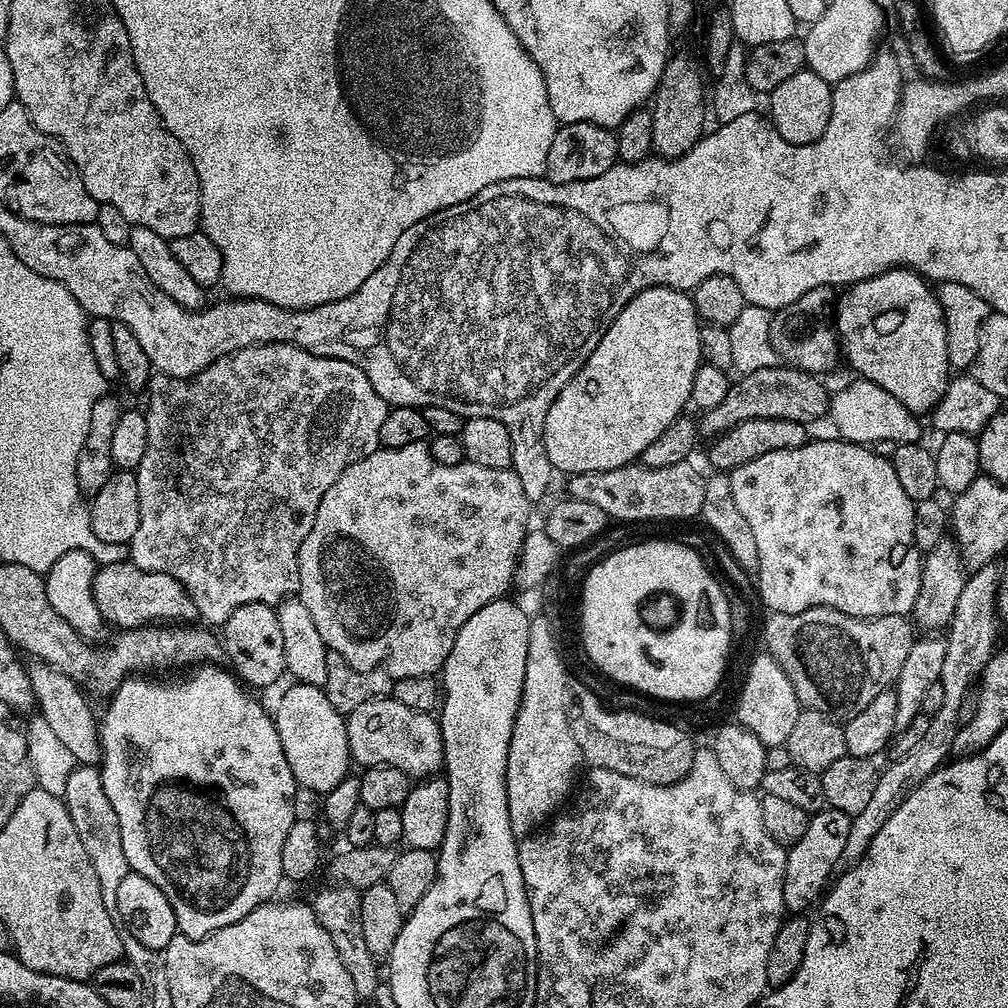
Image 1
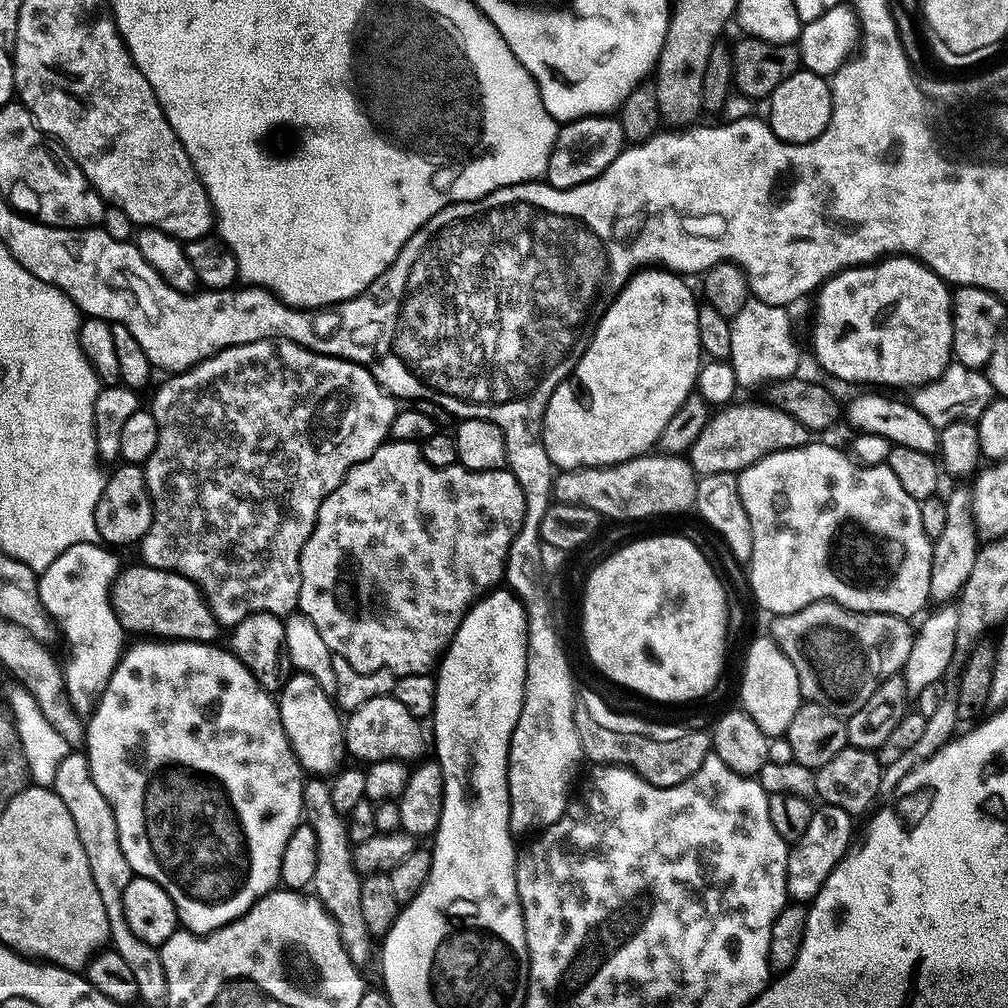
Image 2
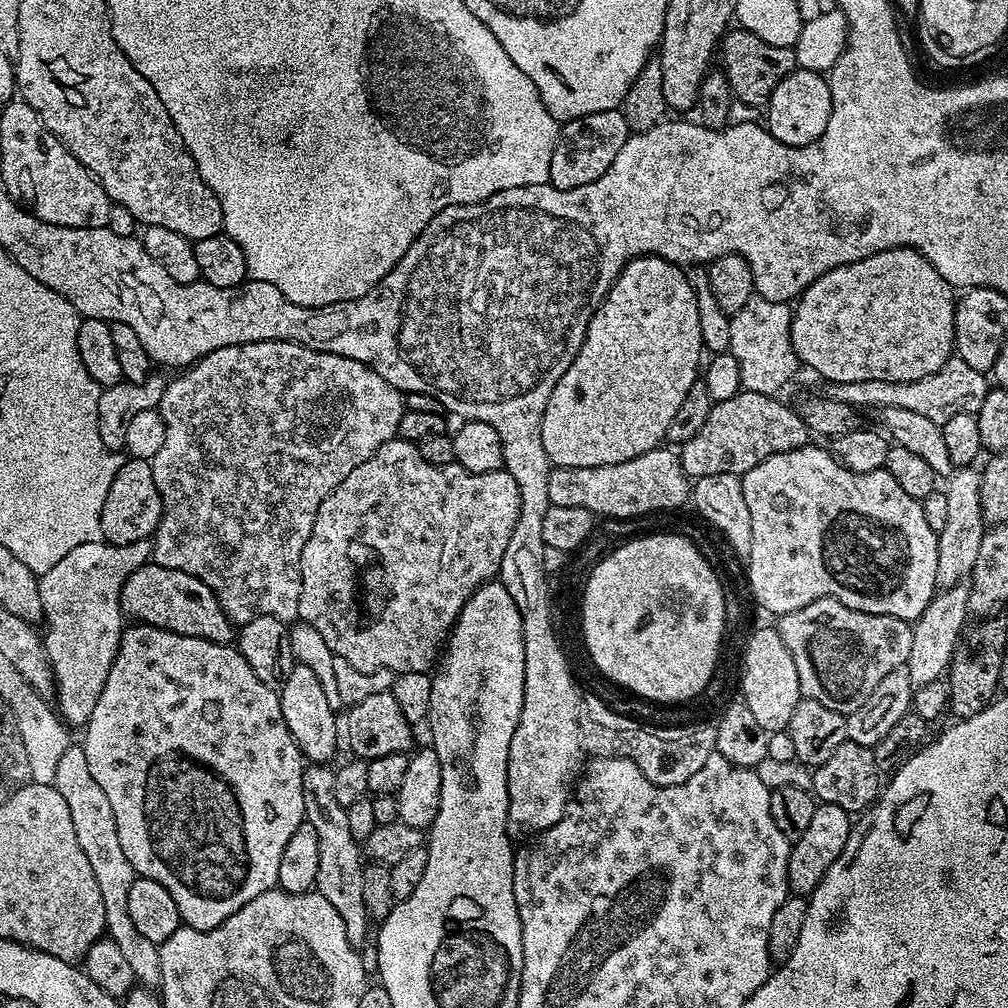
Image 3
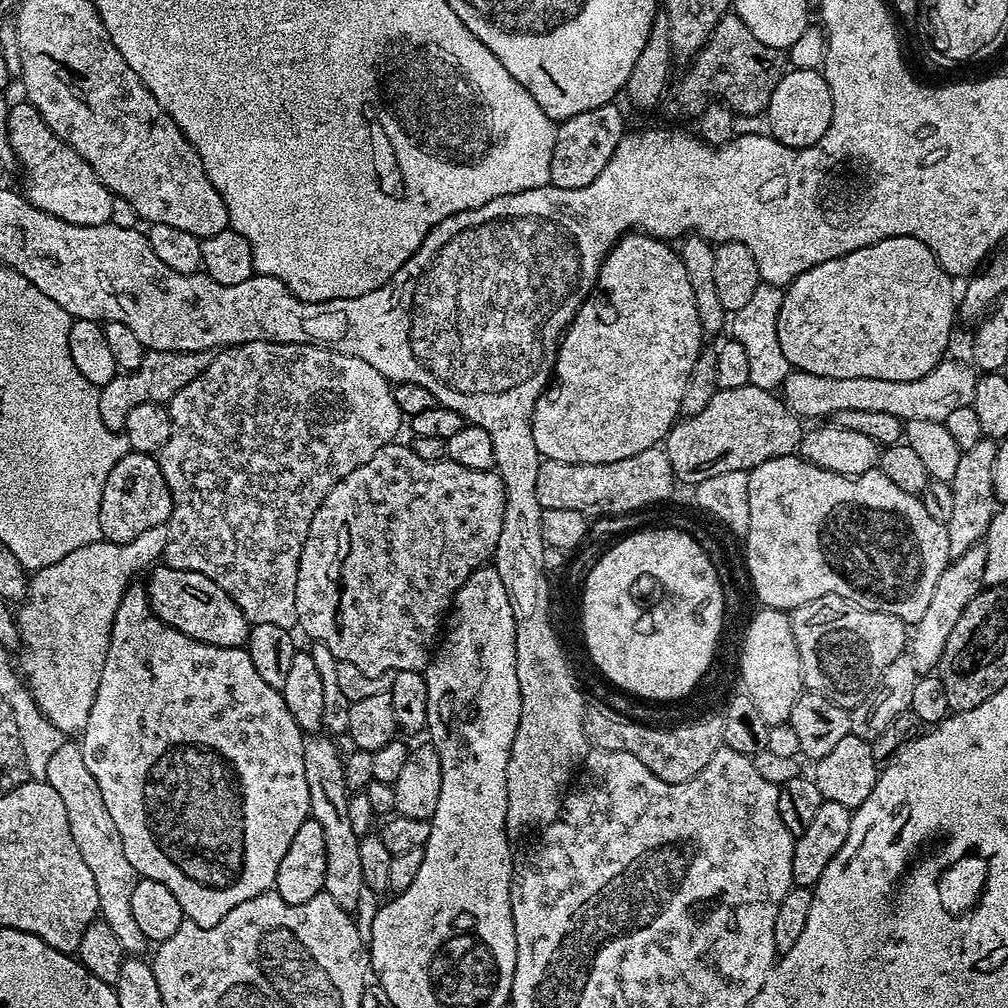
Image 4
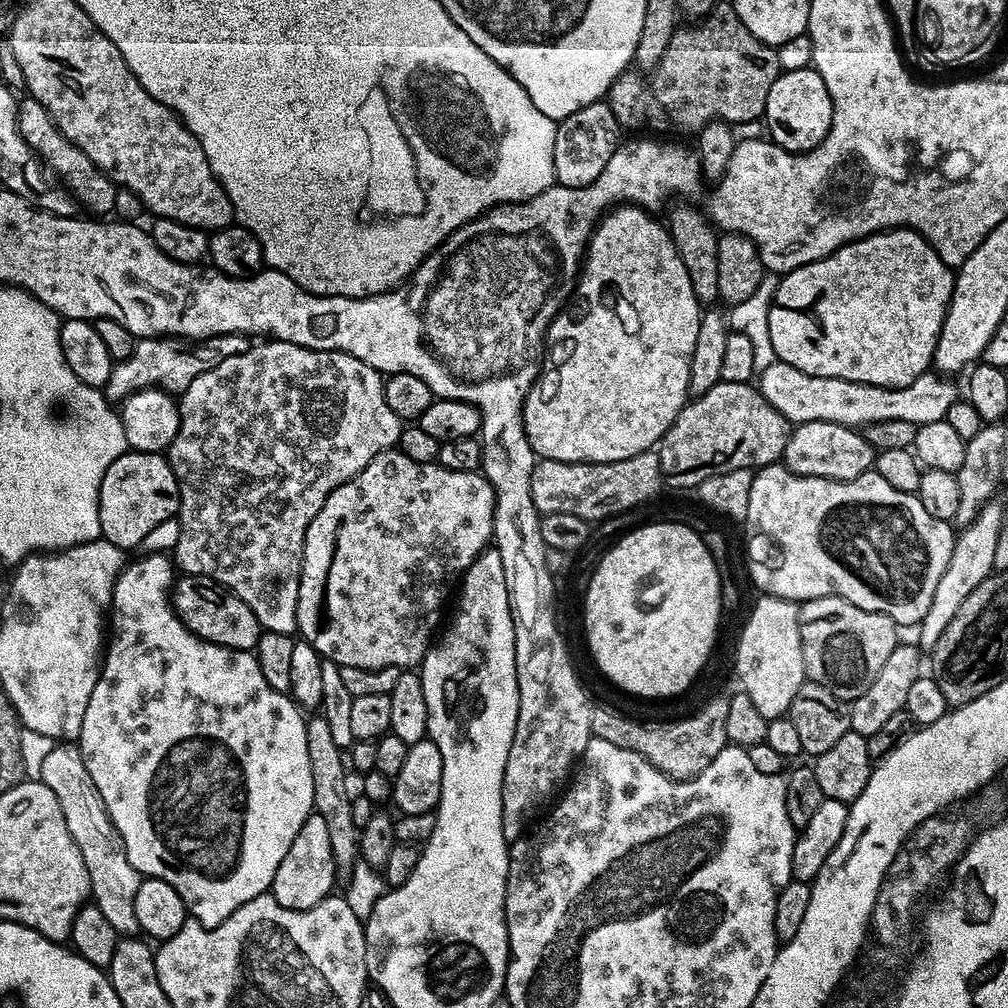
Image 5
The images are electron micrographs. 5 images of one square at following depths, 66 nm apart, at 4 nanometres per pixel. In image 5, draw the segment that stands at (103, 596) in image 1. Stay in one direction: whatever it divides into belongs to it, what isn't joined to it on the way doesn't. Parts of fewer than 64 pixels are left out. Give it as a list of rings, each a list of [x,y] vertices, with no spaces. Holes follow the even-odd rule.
[[[184,574],[173,583],[170,599],[176,617],[198,638],[207,640],[210,644],[220,644],[223,648],[233,648],[236,652],[252,652],[255,649],[262,631],[258,618],[254,618],[254,610],[250,610],[250,606],[246,606],[246,602],[242,602],[242,598],[238,598],[230,589],[223,588],[213,580],[205,580],[202,576]]]

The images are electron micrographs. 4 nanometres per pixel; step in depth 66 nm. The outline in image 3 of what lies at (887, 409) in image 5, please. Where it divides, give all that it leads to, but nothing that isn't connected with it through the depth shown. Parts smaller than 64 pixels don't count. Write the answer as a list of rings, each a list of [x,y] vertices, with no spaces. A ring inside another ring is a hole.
[[[953,355],[942,370],[934,370],[934,374],[926,374],[926,378],[918,378],[914,382],[882,382],[867,380],[866,382],[850,382],[849,384],[832,384],[830,396],[833,400],[841,400],[853,406],[860,404],[876,404],[877,409],[901,408],[914,410],[917,414],[930,418],[935,424],[945,424],[954,418],[954,414],[970,414],[980,411],[982,402],[986,402],[986,394],[990,390],[989,377],[983,372],[974,370],[974,366],[962,362],[962,358]]]

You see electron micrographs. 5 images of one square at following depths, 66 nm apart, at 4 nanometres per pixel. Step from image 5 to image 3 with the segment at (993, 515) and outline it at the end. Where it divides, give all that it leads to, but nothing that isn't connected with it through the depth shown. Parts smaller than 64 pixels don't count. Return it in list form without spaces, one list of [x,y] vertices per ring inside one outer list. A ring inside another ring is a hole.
[[[964,582],[956,584],[952,588],[937,591],[932,601],[926,606],[926,610],[922,610],[922,614],[912,624],[910,654],[906,667],[913,686],[926,686],[926,682],[939,680],[947,673],[953,658],[957,654],[962,633],[970,620],[969,598],[970,590],[968,584]],[[964,623],[966,623],[965,628]],[[960,631],[962,631],[961,636]]]

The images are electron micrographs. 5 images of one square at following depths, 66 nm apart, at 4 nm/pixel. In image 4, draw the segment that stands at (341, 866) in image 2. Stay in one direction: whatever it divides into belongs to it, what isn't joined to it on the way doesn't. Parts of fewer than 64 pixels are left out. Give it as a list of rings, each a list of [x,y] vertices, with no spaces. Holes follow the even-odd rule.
[[[312,734],[304,741],[304,765],[306,766],[306,786],[310,790],[311,819],[322,826],[322,838],[326,842],[326,878],[324,891],[338,906],[355,913],[360,904],[360,895],[365,895],[362,878],[362,862],[358,859],[361,837],[354,834],[350,817],[346,811],[350,790],[344,777],[342,752],[336,749],[333,737],[328,734]]]

